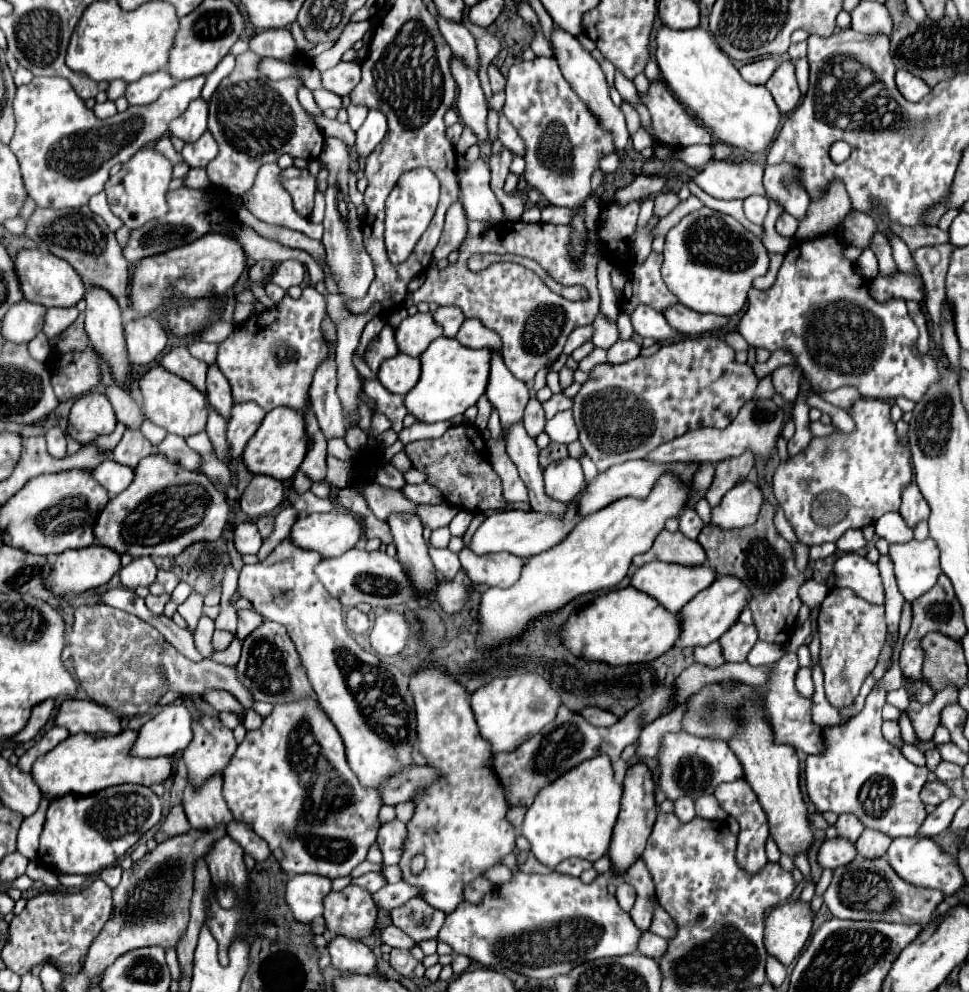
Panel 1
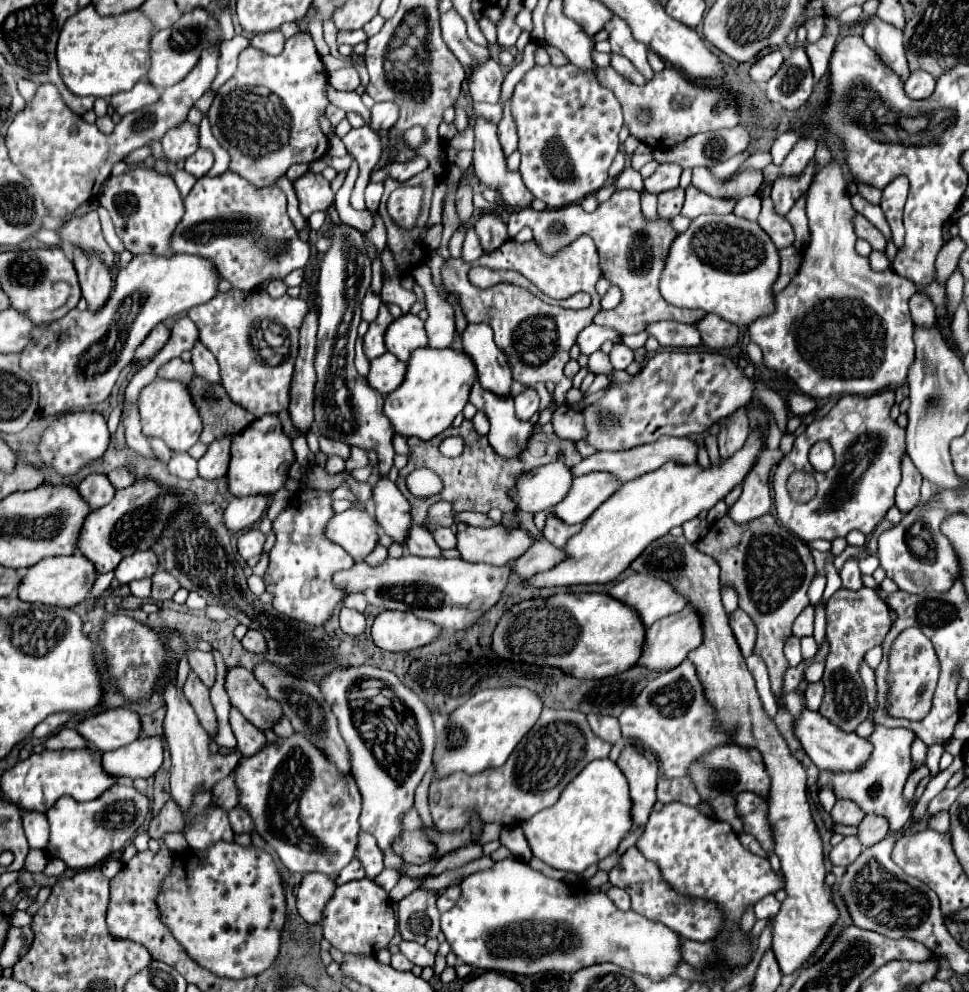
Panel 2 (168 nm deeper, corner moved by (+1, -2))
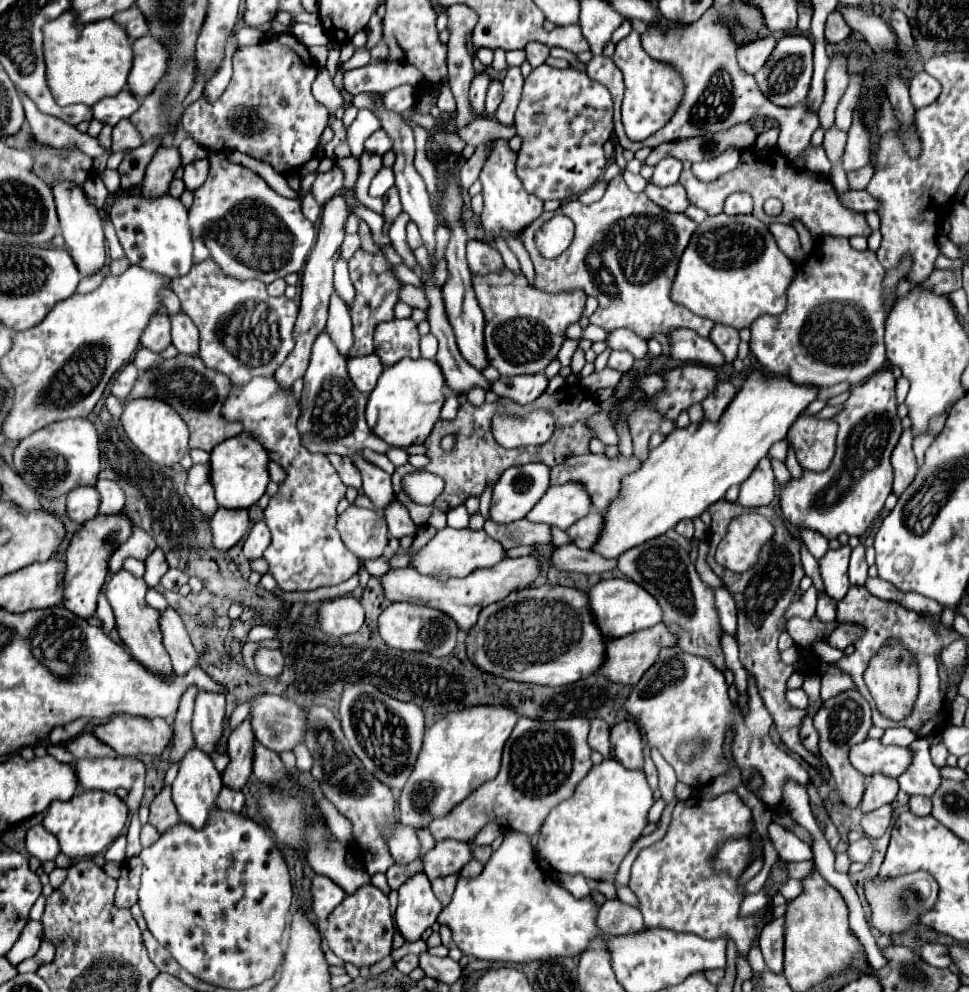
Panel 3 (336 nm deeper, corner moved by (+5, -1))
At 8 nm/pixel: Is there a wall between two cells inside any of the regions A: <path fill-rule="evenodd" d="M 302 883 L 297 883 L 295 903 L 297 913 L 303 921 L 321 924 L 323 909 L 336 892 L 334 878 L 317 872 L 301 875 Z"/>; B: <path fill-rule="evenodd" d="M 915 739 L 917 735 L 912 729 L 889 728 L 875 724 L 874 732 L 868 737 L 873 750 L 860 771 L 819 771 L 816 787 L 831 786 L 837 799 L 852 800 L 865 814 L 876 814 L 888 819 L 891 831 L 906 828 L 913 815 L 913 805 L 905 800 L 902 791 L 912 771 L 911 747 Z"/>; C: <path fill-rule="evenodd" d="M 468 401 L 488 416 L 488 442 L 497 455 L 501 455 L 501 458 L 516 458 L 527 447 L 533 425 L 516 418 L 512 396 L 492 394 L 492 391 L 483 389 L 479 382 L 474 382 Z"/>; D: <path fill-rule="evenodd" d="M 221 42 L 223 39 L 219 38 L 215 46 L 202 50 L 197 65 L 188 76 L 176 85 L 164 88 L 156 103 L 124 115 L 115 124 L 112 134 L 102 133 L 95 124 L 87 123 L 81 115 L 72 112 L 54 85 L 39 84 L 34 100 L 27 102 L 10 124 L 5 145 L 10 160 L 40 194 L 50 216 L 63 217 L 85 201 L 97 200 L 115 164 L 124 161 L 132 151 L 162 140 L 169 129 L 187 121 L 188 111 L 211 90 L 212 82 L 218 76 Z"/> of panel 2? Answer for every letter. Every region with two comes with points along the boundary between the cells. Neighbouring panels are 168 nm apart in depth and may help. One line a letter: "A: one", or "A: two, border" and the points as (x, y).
A: one
B: one
C: one
D: one

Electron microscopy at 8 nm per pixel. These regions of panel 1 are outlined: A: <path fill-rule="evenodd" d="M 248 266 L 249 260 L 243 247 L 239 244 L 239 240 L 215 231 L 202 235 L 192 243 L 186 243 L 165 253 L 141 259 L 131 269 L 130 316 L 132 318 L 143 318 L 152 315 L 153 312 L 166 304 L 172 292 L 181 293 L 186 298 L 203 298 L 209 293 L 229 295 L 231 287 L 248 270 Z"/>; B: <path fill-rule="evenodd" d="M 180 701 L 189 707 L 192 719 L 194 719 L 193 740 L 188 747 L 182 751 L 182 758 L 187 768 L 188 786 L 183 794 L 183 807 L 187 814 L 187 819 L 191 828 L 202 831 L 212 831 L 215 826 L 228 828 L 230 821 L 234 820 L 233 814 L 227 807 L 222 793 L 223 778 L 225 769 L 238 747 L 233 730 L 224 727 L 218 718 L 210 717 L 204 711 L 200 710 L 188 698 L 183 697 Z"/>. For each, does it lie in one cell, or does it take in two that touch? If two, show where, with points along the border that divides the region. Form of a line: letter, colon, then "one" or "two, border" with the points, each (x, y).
A: one
B: two, border (221, 776), (213, 776), (196, 790), (188, 786)

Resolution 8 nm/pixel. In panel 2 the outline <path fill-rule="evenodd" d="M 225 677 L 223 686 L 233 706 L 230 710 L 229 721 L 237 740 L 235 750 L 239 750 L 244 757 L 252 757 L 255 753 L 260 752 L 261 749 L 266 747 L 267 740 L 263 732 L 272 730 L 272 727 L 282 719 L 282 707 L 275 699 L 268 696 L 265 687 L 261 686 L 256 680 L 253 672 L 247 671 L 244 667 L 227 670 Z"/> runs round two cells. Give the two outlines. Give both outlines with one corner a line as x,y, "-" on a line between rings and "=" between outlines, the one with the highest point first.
236,667
227,670
225,677
223,686
233,708
240,711
259,731
272,730
282,719
283,710
280,703
268,696
253,672
244,667
=
236,708
230,710
229,721
237,740
235,750
239,750
244,757
252,757
266,747
267,740
263,731
256,729

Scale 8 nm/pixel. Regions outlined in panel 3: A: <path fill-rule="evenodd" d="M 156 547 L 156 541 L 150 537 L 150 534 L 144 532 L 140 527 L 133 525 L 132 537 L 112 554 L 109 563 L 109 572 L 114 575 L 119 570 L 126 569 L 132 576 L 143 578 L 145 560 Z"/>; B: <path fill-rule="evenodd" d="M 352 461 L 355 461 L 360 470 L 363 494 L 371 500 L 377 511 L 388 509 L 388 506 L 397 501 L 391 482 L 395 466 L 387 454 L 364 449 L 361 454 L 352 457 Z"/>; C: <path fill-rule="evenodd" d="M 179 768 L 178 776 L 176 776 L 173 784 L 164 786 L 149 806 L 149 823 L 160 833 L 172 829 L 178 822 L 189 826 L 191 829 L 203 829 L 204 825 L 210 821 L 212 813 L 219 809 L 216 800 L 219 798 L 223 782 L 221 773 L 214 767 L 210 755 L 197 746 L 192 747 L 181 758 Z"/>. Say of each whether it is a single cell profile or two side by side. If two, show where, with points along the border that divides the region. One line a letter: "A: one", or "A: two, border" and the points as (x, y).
A: two, border (144, 562), (134, 557), (128, 557), (122, 563), (123, 568)
B: two, border (361, 454), (367, 461), (391, 474)
C: two, border (171, 786), (171, 800), (181, 821)

